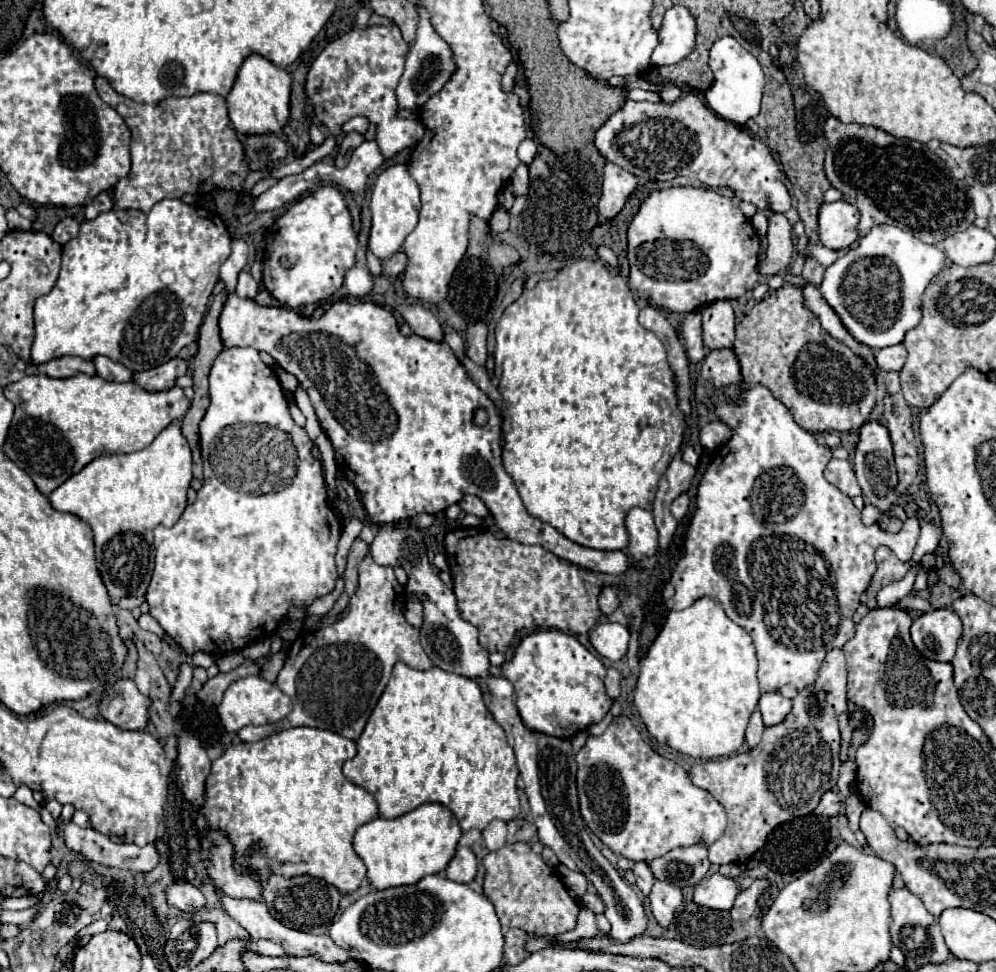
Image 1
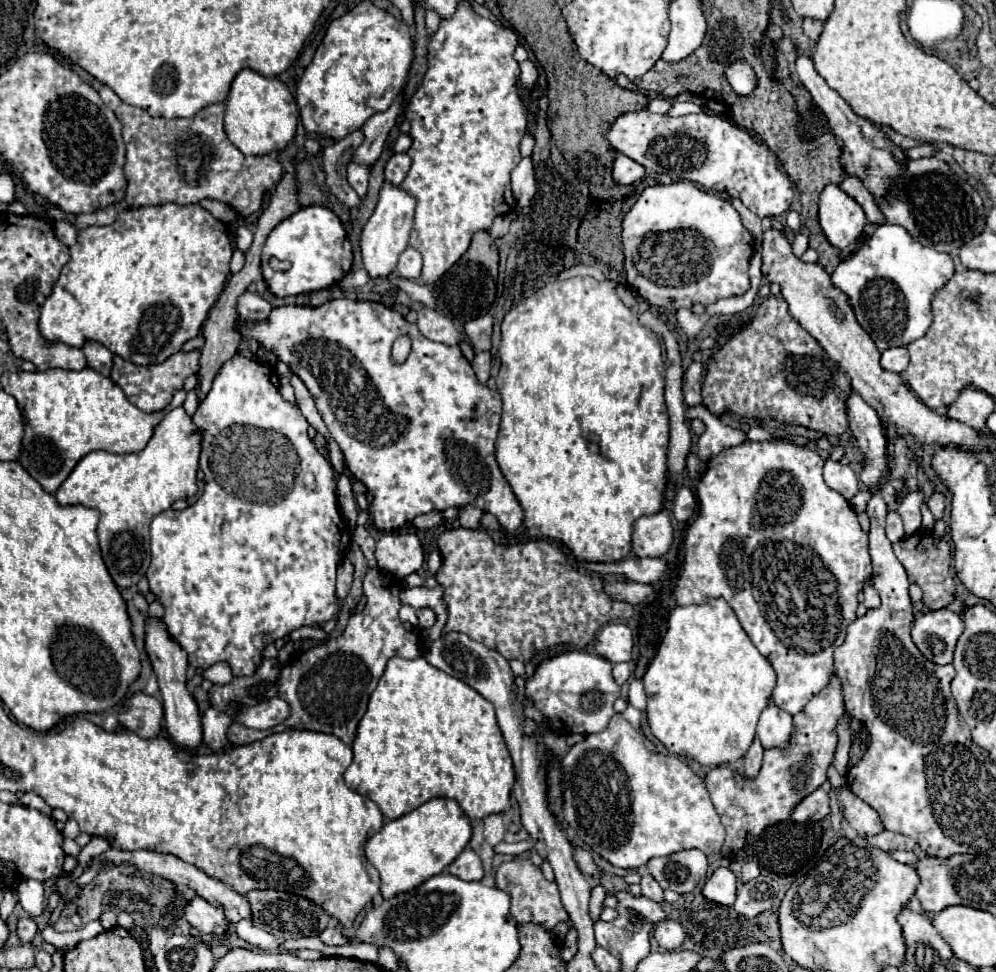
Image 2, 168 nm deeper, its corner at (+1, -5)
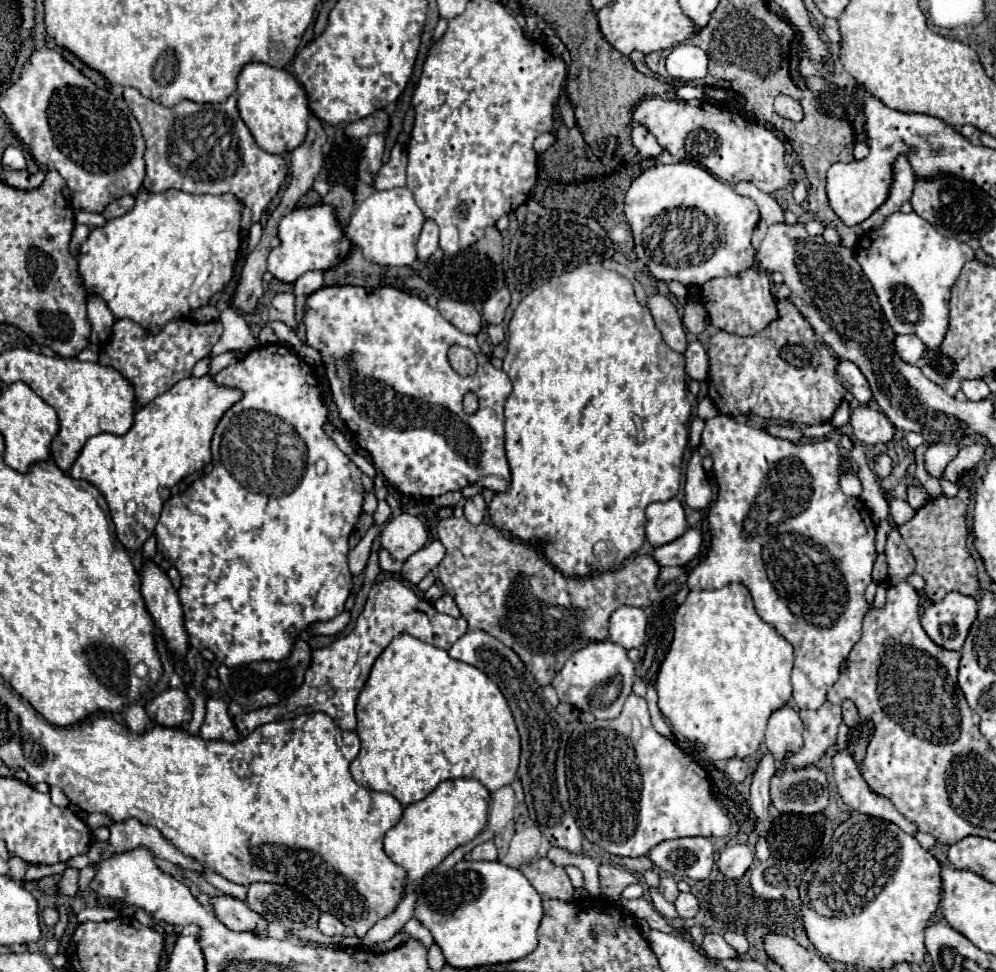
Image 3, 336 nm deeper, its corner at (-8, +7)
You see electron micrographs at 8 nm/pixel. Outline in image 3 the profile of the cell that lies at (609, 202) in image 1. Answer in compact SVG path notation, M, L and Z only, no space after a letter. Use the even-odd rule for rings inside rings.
M632 124L632 140L644 158L656 158L662 152L662 146L654 140L654 134L650 134L642 124Z

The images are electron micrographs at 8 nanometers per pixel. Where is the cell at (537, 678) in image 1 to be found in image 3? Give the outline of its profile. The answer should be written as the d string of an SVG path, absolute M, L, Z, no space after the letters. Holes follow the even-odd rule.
M610 640L590 642L586 648L578 650L566 660L562 674L556 674L552 688L556 690L560 702L572 704L578 710L592 712L596 718L616 718L622 710L624 700L632 694L634 684L634 662L628 658L626 650Z

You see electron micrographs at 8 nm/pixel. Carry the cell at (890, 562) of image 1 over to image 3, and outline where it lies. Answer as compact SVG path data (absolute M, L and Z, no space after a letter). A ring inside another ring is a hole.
M966 470L958 480L958 494L954 498L938 496L928 498L914 514L914 518L898 528L900 536L908 544L912 556L916 558L916 574L926 582L924 592L932 602L940 602L948 592L960 592L966 596L978 596L978 570L976 560L968 552L968 530L966 530L966 508L970 502L968 484L974 470Z

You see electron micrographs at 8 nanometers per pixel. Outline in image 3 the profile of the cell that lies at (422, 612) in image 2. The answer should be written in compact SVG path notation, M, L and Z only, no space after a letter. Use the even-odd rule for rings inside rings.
M444 594L440 600L436 600L436 602L434 602L434 608L436 608L438 612L450 614L450 616L454 616L454 618L458 618L458 616L460 616L460 610L458 610L458 606L454 604L452 596L448 596L448 594Z

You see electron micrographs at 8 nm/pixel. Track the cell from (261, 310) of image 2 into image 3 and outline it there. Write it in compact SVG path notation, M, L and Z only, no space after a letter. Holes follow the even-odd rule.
M276 294L270 300L268 314L270 314L270 320L280 320L286 326L290 326L294 332L298 330L298 324L294 320L294 296L292 294Z

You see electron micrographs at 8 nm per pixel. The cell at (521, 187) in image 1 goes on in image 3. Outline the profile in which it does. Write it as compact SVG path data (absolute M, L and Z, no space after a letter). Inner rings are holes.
M552 132L542 134L542 136L538 136L536 142L534 142L534 150L536 150L538 154L542 154L542 152L546 152L554 142L556 142L556 136L554 136Z

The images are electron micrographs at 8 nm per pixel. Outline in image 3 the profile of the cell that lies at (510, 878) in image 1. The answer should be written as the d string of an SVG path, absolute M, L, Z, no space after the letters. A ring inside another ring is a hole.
M540 858L538 862L524 864L520 870L532 882L542 900L572 900L574 888L562 866L552 864L548 858Z

